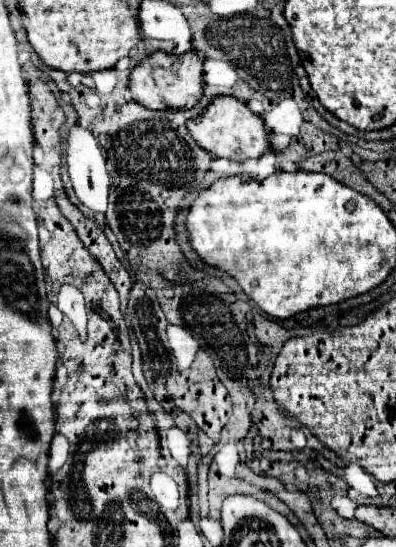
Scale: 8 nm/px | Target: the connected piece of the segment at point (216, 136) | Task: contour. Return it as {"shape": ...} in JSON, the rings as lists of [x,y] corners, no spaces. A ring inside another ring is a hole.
{"shape":[[[217,96],[197,118],[187,122],[187,130],[191,132],[193,140],[199,142],[203,150],[213,154],[215,158],[227,158],[227,160],[249,160],[259,158],[267,148],[267,130],[263,130],[263,120],[253,114],[245,102],[231,98],[231,96]]]}

